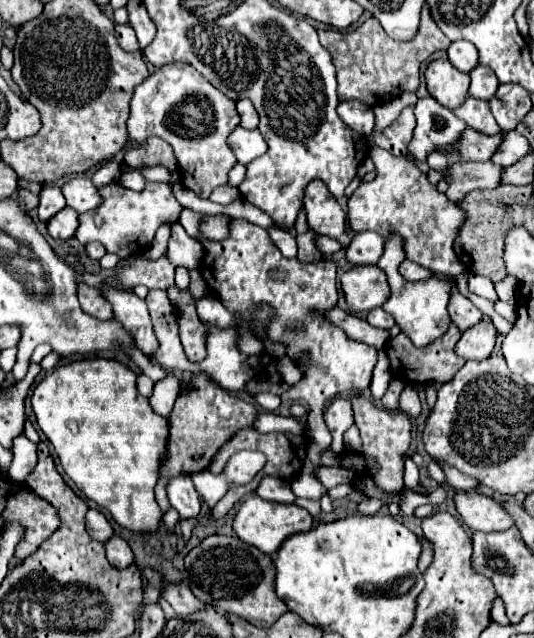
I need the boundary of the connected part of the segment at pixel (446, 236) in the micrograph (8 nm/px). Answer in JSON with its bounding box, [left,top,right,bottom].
[349,147,513,334]

